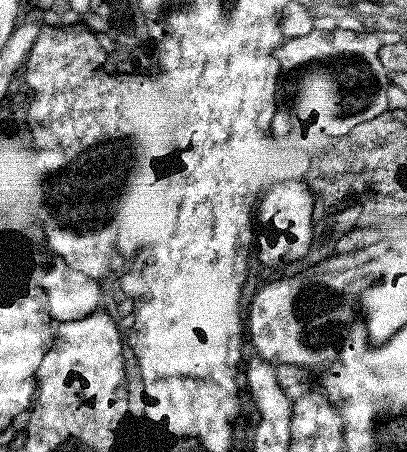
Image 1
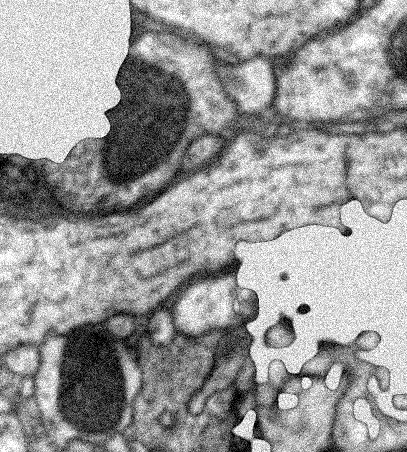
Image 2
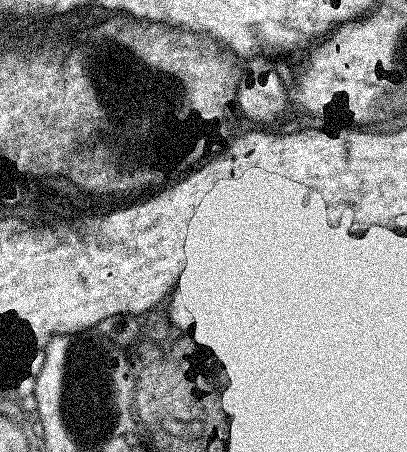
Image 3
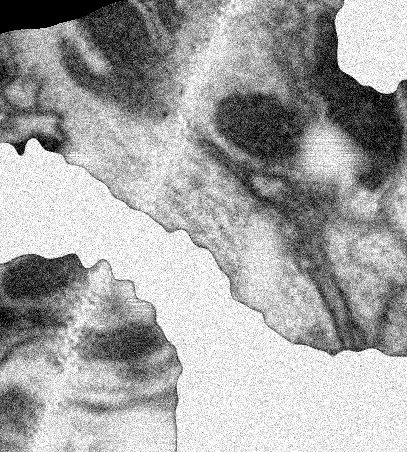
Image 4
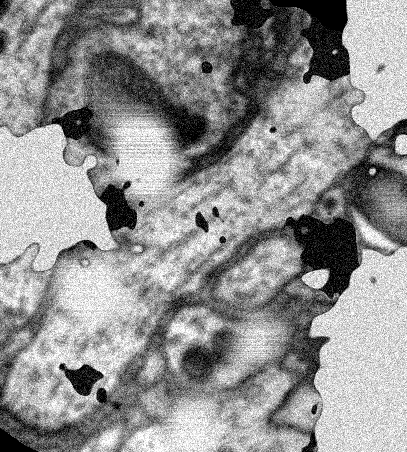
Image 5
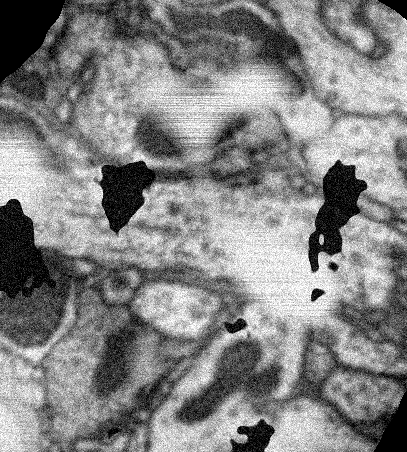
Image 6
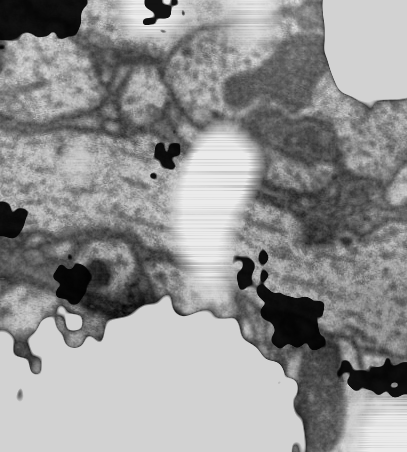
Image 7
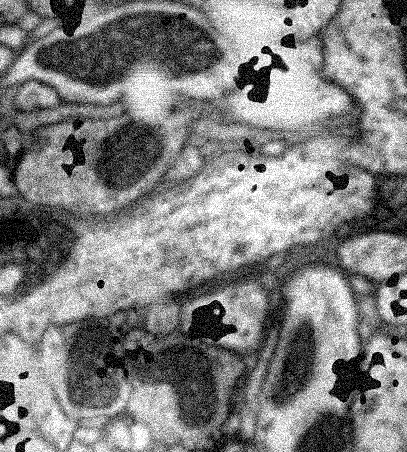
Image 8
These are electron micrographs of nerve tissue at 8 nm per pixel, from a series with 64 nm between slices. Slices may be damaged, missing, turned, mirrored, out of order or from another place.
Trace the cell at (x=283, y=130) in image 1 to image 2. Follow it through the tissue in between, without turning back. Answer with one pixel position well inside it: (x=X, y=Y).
(x=121, y=326)

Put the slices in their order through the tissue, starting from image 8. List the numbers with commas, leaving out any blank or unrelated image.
8, 4, 6, 1, 2, 5, 3, 7

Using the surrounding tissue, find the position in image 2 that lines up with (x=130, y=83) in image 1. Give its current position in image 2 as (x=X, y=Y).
(x=49, y=184)

